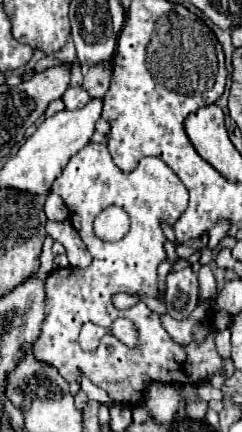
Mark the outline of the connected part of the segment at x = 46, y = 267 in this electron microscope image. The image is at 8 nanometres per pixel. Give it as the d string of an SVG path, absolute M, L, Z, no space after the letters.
M48 236L44 240L44 248L42 248L42 254L40 254L40 268L38 268L40 278L46 278L54 270L54 266L52 266L52 260L54 260L54 256L52 256L52 244L54 244L54 240Z

